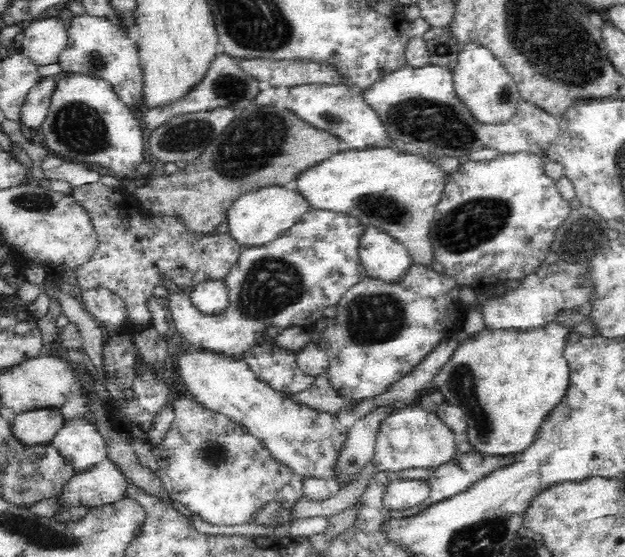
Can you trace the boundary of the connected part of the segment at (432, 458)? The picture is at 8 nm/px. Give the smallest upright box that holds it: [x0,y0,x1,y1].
[372,404,458,472]

